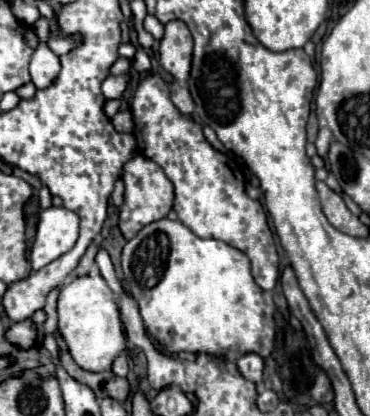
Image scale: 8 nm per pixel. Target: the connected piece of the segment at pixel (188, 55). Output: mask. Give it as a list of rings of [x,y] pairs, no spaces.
[[[170,20],[160,40],[160,64],[174,80],[184,86],[190,74],[192,62],[192,36],[182,20]]]

